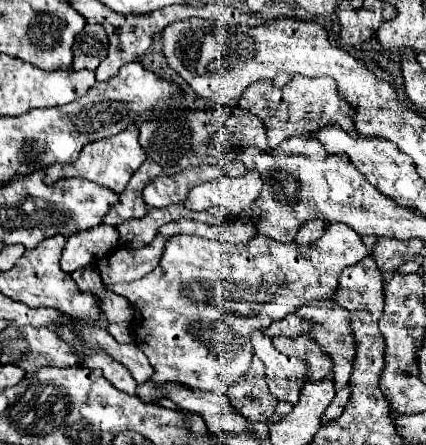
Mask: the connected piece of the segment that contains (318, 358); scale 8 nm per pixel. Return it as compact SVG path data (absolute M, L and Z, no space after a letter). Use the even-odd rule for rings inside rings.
M306 335L300 337L274 337L274 347L280 353L288 353L288 357L300 359L306 365L306 381L320 381L332 371L332 361L324 351Z

